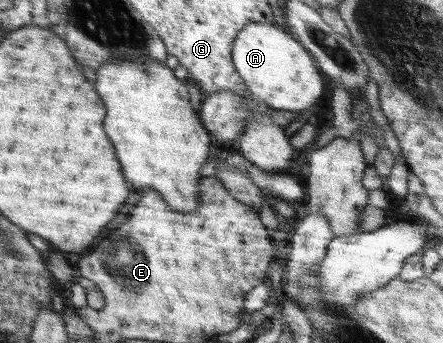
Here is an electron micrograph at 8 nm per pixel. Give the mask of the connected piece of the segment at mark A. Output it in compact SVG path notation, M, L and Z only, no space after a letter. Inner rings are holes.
M275 24L245 25L233 42L231 57L249 93L273 110L301 112L323 99L323 77L315 58Z

